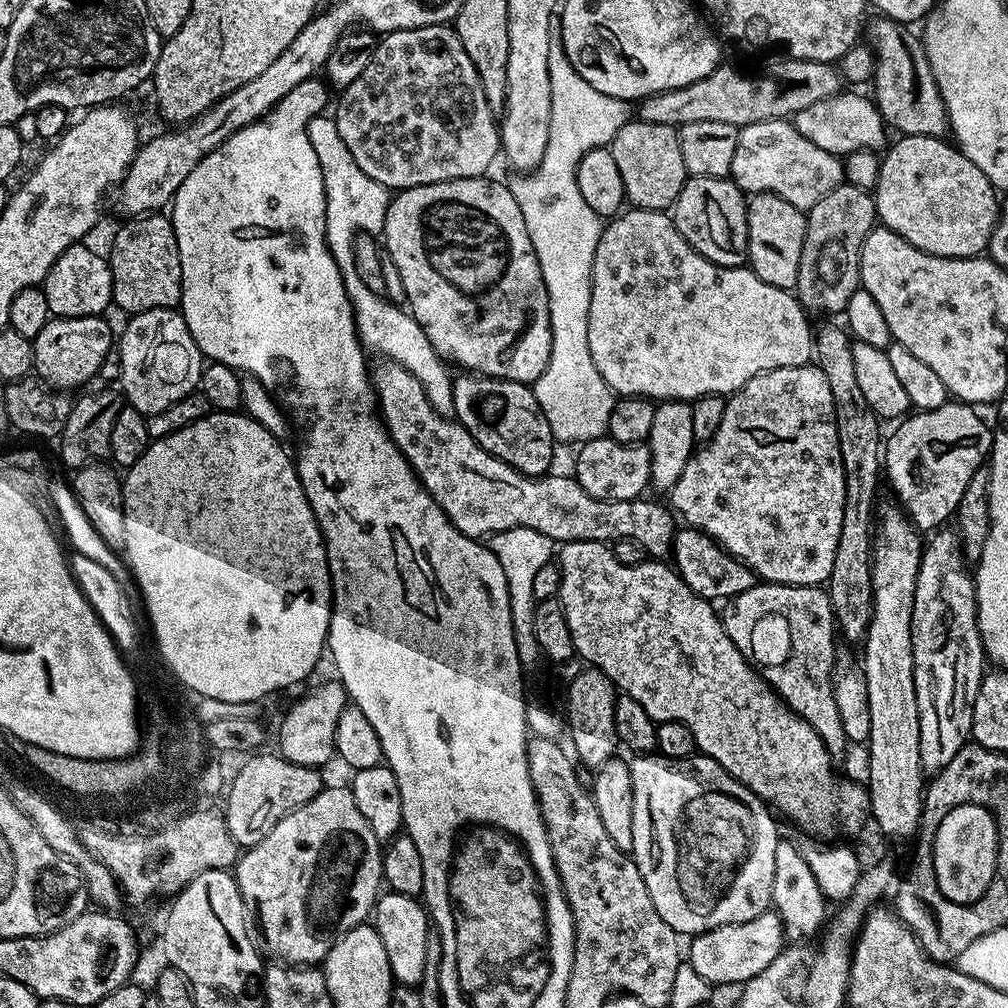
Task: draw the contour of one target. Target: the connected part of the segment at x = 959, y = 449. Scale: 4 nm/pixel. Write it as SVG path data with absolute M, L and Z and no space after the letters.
M949 402L929 412L917 411L895 425L896 433L887 437L882 448L882 472L886 484L896 491L899 507L903 509L909 520L921 533L928 534L941 526L947 525L956 515L958 502L962 502L962 493L966 490L966 482L974 478L980 468L985 467L992 451L991 427L984 425L977 409L970 404Z

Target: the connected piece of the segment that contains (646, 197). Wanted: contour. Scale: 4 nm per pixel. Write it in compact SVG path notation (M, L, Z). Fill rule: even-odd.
M633 118L626 126L622 126L622 130L618 130L618 134L612 139L610 147L614 154L614 162L622 174L622 186L627 203L632 208L649 208L655 212L671 209L682 190L682 186L689 178L686 162L682 162L679 131L658 122L646 122L639 118Z

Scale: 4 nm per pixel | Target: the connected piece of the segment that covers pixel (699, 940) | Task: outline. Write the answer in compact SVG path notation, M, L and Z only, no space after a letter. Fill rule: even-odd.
M774 910L763 912L758 918L750 918L750 922L738 922L730 926L718 926L709 932L701 932L691 937L686 948L686 963L694 966L694 970L710 986L716 984L736 984L743 986L750 978L762 974L774 958L784 951L786 937L780 916Z

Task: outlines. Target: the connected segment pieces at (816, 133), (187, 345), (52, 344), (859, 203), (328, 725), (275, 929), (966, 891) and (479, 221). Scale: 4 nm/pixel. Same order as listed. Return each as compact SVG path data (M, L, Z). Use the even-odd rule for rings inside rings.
M841 90L830 98L814 102L814 106L806 106L806 110L798 110L796 115L791 117L790 123L798 130L798 134L802 134L802 138L807 138L808 141L814 142L814 146L835 156L843 158L858 150L879 153L885 147L884 116L876 108L875 99L868 97L867 100L856 93L859 91L848 91L852 92Z
M155 308L154 310L146 310L145 312L137 312L131 317L132 320L124 328L124 333L119 333L118 347L122 354L122 374L118 381L119 387L122 389L122 396L131 407L137 408L138 411L144 413L145 417L158 414L162 410L166 410L166 406L174 406L174 402L178 402L178 398L186 398L186 394L197 391L200 382L200 373L202 371L202 357L200 355L200 347L194 342L194 338L190 334L190 330L184 321L184 313L176 308Z
M103 315L58 316L49 319L32 341L35 375L45 385L56 390L80 388L87 380L95 381L100 375L102 358L106 358L106 354L114 347L114 332L112 336L112 328L104 319Z
M839 184L826 198L818 201L806 212L806 238L802 242L802 258L798 262L798 278L794 295L809 313L840 312L847 309L850 298L861 288L860 255L866 238L877 223L876 202L872 192L858 190L858 186Z
M339 679L324 680L309 696L304 696L284 716L280 724L279 755L294 762L298 766L323 769L328 759L336 756L336 743L334 734L338 726L338 717L342 710L349 706L348 695L344 693Z
M348 786L325 787L310 802L286 814L262 842L247 849L234 865L244 910L258 936L260 931L263 951L293 966L319 965L341 936L369 919L382 892L383 874L382 841L370 830L366 818L362 818Z
M963 804L962 806L954 806L954 810L948 813L947 823L950 828L952 824L952 860L938 858L934 862L934 874L938 882L938 890L942 890L942 894L950 902L973 904L975 900L982 898L982 894L986 894L986 890L994 878L996 846L998 843L996 817L993 816L990 809L984 808L980 804Z
M475 176L465 180L447 180L397 191L388 205L382 244L386 249L387 259L392 260L394 266L398 266L398 274L402 274L404 298L412 318L418 322L418 326L422 326L422 330L426 330L426 338L430 338L430 346L434 346L441 360L452 366L457 364L460 370L467 370L477 376L490 376L494 380L522 382L532 386L550 362L552 335L550 334L550 302L546 294L546 282L542 282L542 270L538 266L538 258L534 254L530 234L526 234L526 218L522 218L522 210L518 210L518 202L514 202L511 187L507 183L499 184L496 180L488 179L484 176Z

